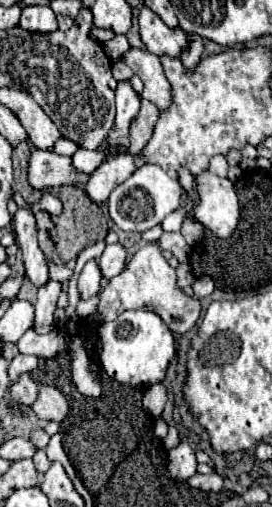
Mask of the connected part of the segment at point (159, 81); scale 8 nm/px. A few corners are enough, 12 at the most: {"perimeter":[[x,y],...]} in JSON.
{"perimeter":[[131,47],[125,63],[145,83],[141,97],[161,111],[173,89],[159,57]]}

